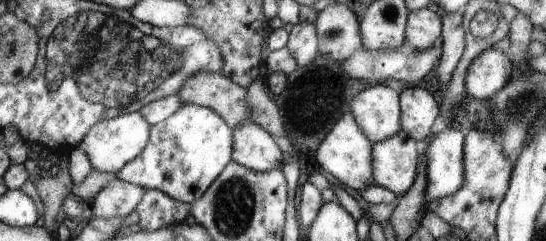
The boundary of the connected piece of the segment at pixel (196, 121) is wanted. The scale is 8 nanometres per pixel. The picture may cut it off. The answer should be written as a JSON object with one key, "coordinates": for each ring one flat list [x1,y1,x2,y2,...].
{"coordinates":[[183,103,169,118,154,124,146,147,114,175,117,179,157,189,180,203,201,199,233,158,234,129,214,109]]}

